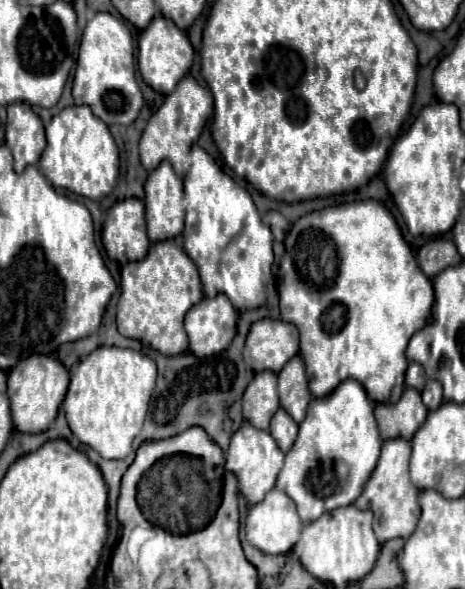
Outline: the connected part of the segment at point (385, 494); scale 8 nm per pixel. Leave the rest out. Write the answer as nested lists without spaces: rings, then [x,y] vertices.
[[[394,439],[394,441],[384,441],[380,459],[376,463],[376,469],[372,471],[370,479],[364,485],[362,495],[354,501],[358,509],[370,507],[374,513],[374,533],[380,543],[394,539],[394,537],[410,537],[410,533],[416,529],[418,517],[420,517],[420,507],[418,507],[418,487],[412,485],[408,477],[408,461],[410,461],[410,441],[406,439]]]

